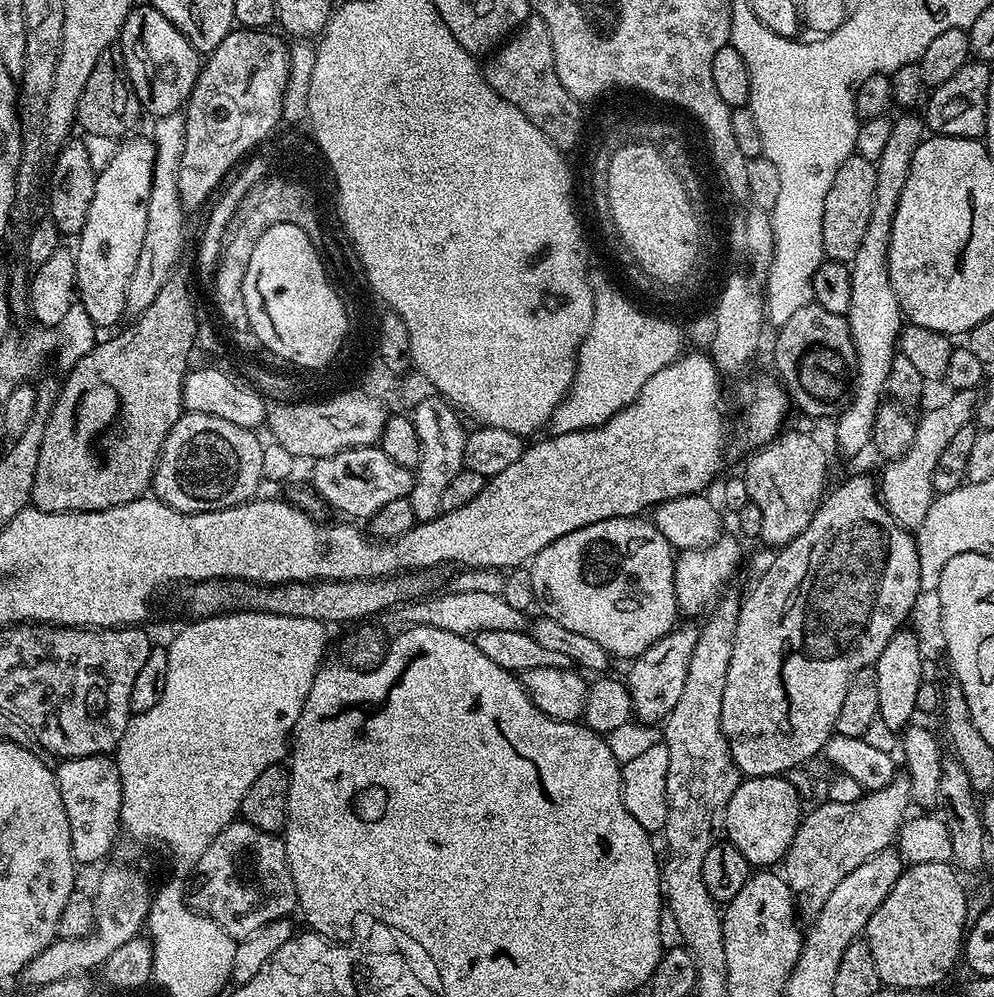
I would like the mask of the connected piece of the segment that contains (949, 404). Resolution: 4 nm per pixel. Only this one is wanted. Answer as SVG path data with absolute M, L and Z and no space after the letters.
M975 391L952 392L949 397L945 404L934 405L921 420L919 418L915 421L916 438L913 444L898 459L887 461L884 473L878 476L878 495L888 507L888 513L909 530L919 528L922 518L926 518L926 510L930 510L934 499L934 466L938 466L942 450L946 450L950 438L954 438L958 430L973 423L976 415L978 396Z

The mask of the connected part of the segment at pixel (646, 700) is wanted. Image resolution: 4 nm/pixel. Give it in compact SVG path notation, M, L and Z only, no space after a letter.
M677 626L629 663L632 665L628 668L626 683L630 690L632 715L639 723L659 725L667 720L670 710L678 706L682 686L686 686L686 670L690 666L690 654L694 654L696 633L695 627Z

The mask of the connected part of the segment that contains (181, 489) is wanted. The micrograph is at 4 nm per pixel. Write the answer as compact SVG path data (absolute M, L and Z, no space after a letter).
M185 411L184 415L178 418L178 422L174 422L160 451L152 475L151 491L155 499L162 501L163 504L169 504L179 512L213 512L248 503L259 493L256 491L265 479L262 474L265 445L260 444L256 435L253 429L226 422L226 418L221 416Z

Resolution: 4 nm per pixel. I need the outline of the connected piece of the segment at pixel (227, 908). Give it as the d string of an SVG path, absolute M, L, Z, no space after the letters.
M243 822L230 823L213 838L207 850L201 854L199 860L195 861L194 868L196 868L196 873L192 876L192 885L187 885L186 888L186 903L188 907L196 912L202 913L203 916L208 916L214 922L218 922L218 926L222 926L222 930L226 930L226 934L230 934L232 939L237 942L244 940L250 934L254 934L254 930L258 930L275 920L283 920L291 917L293 915L291 912L295 913L297 911L296 887L294 886L294 878L290 874L290 866L286 862L284 842L275 832L263 832Z

